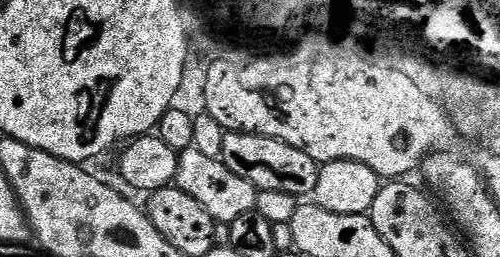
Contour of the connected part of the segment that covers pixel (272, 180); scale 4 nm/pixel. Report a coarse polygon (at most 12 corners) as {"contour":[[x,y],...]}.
{"contour":[[226,131],[220,157],[258,191],[312,196],[319,164],[266,135]]}

